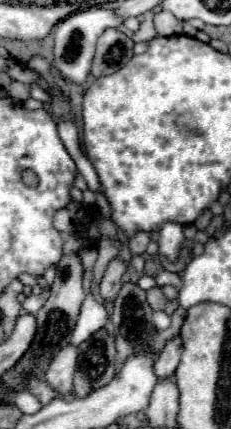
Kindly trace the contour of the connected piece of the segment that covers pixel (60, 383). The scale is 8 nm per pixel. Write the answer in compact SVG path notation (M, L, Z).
M65 345L49 361L45 379L51 381L51 385L55 385L55 389L59 389L59 393L69 393L69 391L73 391L75 365L77 365L77 347Z

